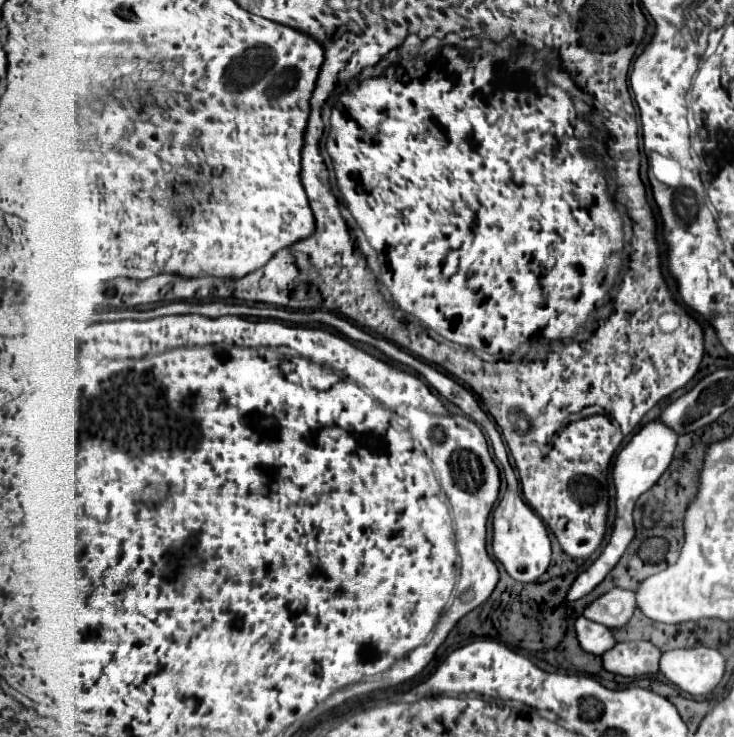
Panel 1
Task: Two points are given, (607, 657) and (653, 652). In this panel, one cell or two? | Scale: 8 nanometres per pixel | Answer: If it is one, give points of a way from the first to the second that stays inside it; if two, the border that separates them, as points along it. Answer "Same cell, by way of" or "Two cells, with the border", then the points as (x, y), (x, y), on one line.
Same cell, by way of (639, 659)

